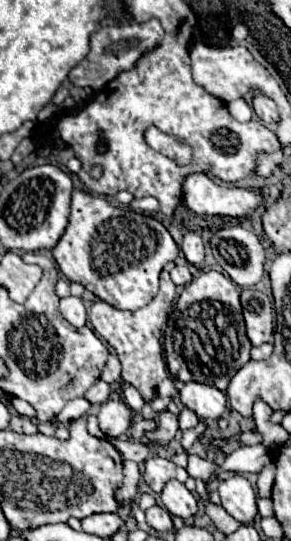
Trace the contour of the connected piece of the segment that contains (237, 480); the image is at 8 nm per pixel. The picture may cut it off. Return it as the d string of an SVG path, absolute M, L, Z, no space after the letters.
M232 475L220 481L220 499L222 507L240 523L252 523L256 509L256 495L250 481L242 475Z

